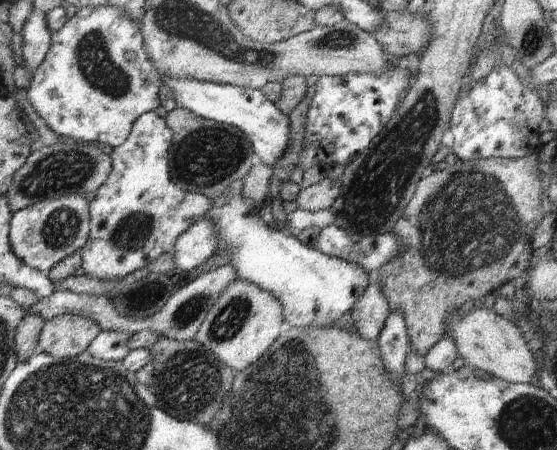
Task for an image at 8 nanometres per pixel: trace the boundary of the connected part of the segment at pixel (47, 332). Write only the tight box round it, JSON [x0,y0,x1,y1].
[36,313,101,358]

